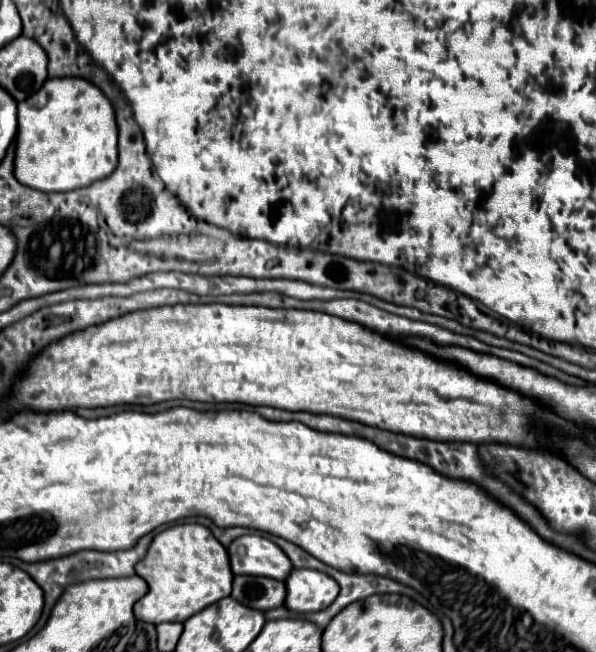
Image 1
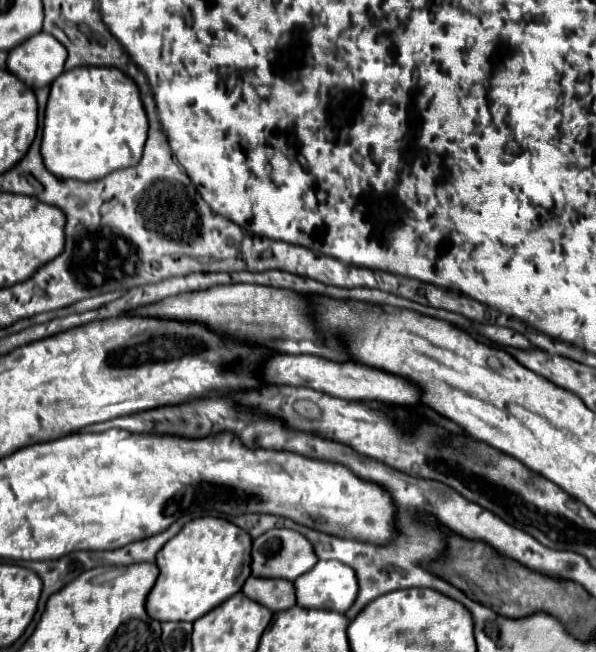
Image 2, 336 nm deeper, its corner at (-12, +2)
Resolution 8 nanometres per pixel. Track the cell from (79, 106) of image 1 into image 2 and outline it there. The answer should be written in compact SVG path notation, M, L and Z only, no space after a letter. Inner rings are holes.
M80 66L80 68L62 72L52 82L46 112L44 112L44 132L42 132L40 154L42 154L44 166L56 178L94 182L114 170L136 166L142 158L146 132L148 132L148 118L140 102L140 92L136 84L116 68Z

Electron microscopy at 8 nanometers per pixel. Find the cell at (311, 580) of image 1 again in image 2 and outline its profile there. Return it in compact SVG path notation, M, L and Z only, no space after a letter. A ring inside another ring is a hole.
M320 560L308 574L296 578L294 586L298 606L334 612L346 612L358 592L354 570L336 560Z

